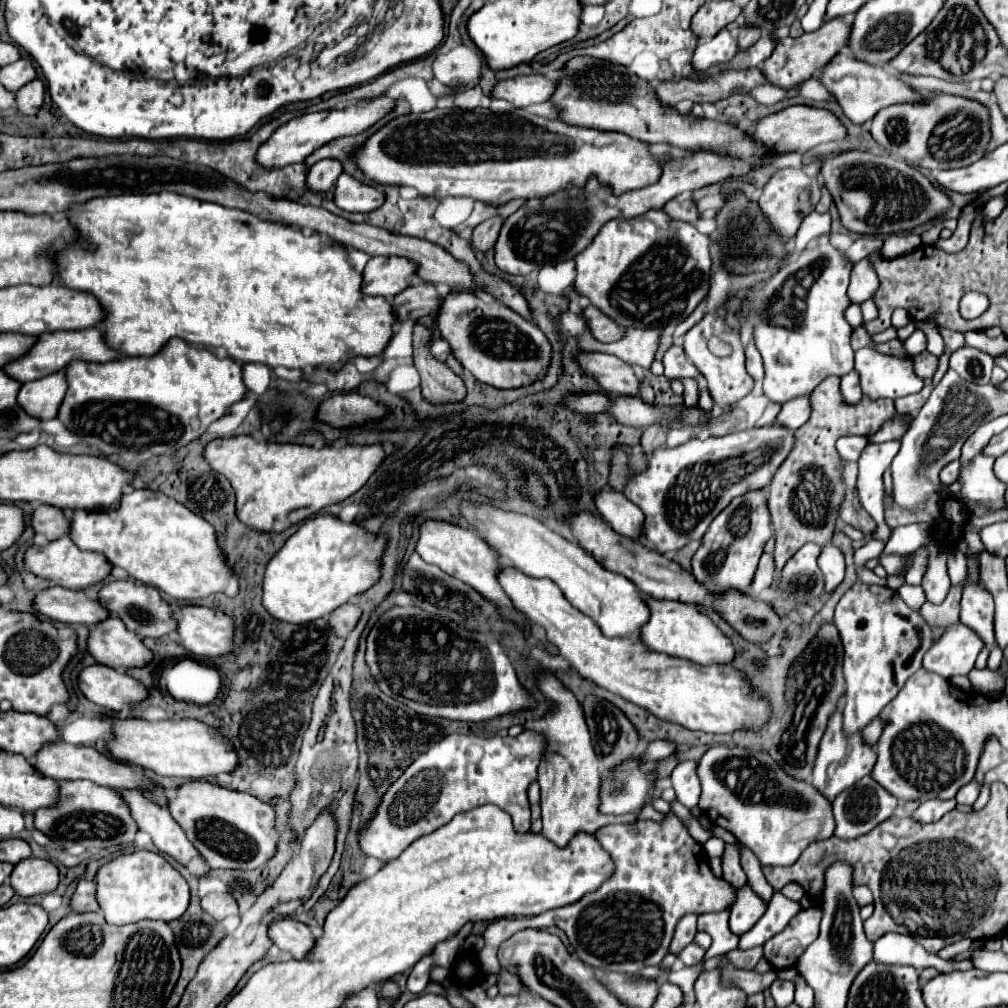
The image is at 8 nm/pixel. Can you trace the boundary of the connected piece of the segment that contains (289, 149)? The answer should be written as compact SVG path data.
M376 96L376 98L364 98L344 110L324 110L324 112L314 112L314 114L304 114L300 118L290 120L288 124L280 126L268 142L264 142L256 154L256 160L266 166L286 166L294 162L304 162L316 148L342 138L342 136L358 136L366 132L370 126L374 126L380 118L390 114L396 106L396 100L390 96Z

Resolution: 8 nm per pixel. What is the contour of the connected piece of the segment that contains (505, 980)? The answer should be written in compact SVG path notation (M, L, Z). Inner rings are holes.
M502 970L498 988L500 988L500 994L504 994L504 996L508 996L508 994L518 994L520 990L524 990L522 982L518 982L518 978L514 978L508 970Z

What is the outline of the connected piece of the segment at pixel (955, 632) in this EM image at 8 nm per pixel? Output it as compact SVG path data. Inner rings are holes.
M962 622L950 626L926 652L924 668L938 672L944 678L966 676L984 648L982 638Z

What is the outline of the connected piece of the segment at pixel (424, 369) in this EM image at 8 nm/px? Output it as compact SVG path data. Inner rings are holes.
M414 324L414 366L416 370L420 372L420 378L422 378L422 396L430 402L430 404L450 404L450 402L462 402L464 396L466 396L466 386L462 382L460 376L456 376L444 362L436 360L432 354L430 354L430 344L432 340L432 330L426 328L424 324Z

